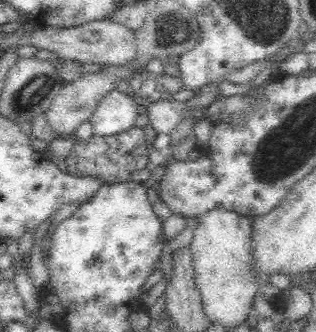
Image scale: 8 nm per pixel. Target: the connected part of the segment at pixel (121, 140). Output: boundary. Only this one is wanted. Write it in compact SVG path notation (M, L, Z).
M134 126L112 136L92 135L87 141L78 141L73 144L72 152L66 158L56 157L54 160L48 146L42 153L46 160L54 162L62 172L72 176L92 176L104 183L116 184L132 180L132 172L151 166L148 159L151 148L146 140L142 127Z

